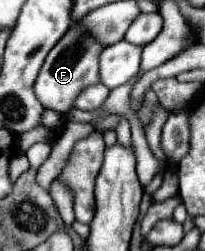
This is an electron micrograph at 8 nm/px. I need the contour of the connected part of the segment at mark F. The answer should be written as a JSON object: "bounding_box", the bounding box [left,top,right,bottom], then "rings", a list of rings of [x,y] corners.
{"bounding_box":[34,23,102,113],"rings":[[[72,23],[66,35],[54,45],[54,49],[48,53],[38,81],[34,85],[36,97],[46,109],[54,109],[58,113],[68,113],[76,101],[76,97],[90,85],[98,85],[98,57],[102,53],[102,43],[96,37],[90,37],[90,33],[82,27]]]}

